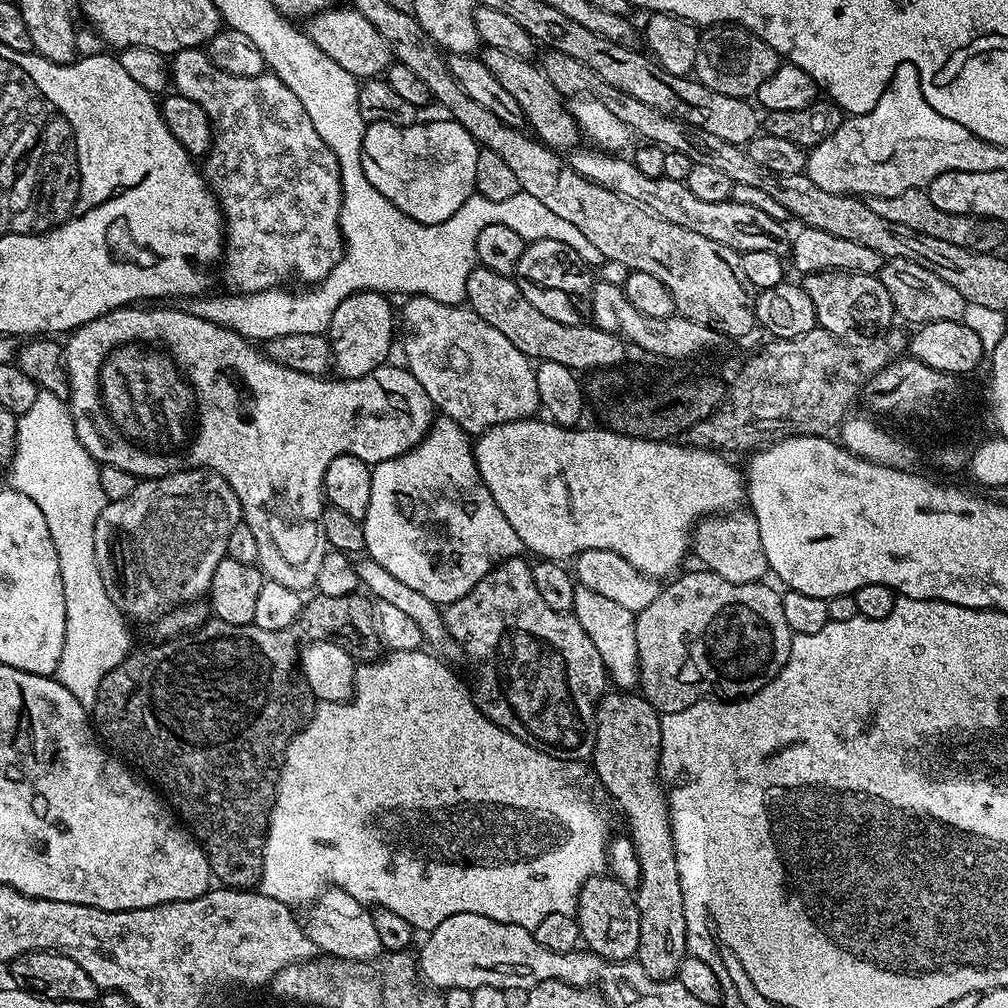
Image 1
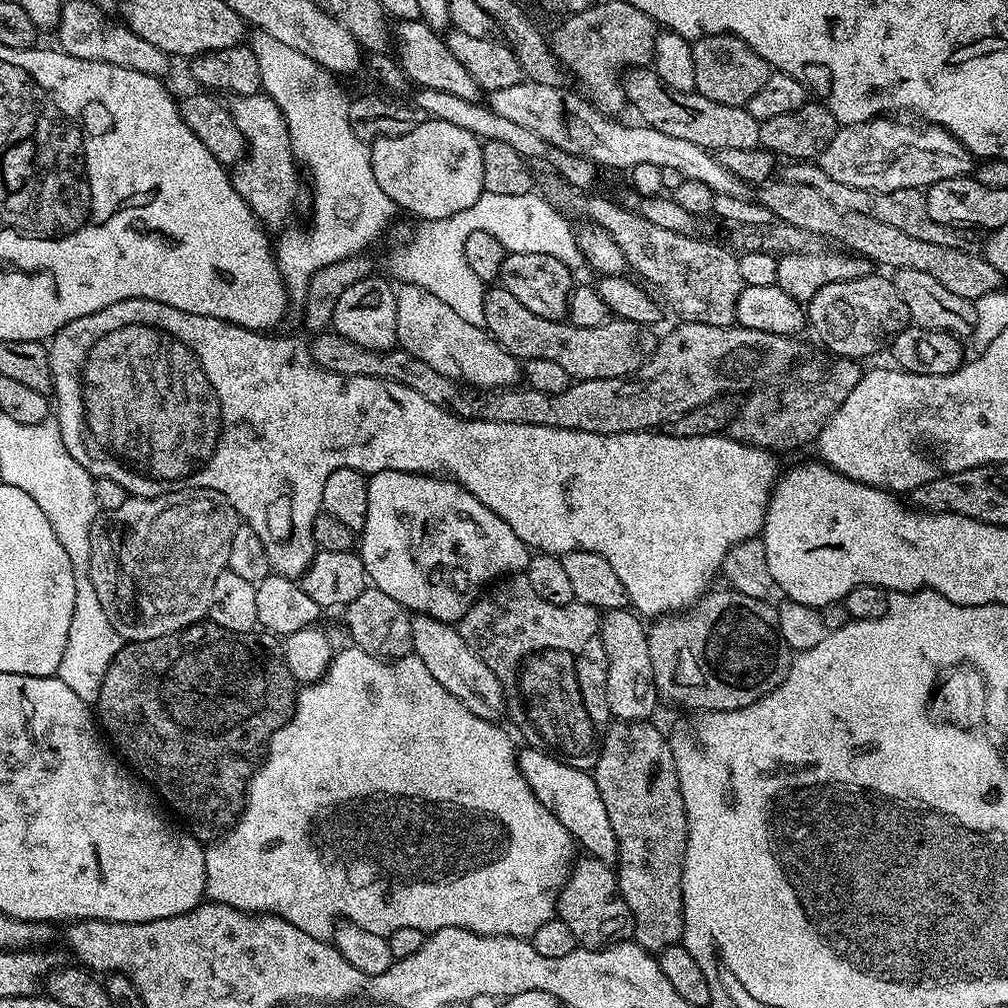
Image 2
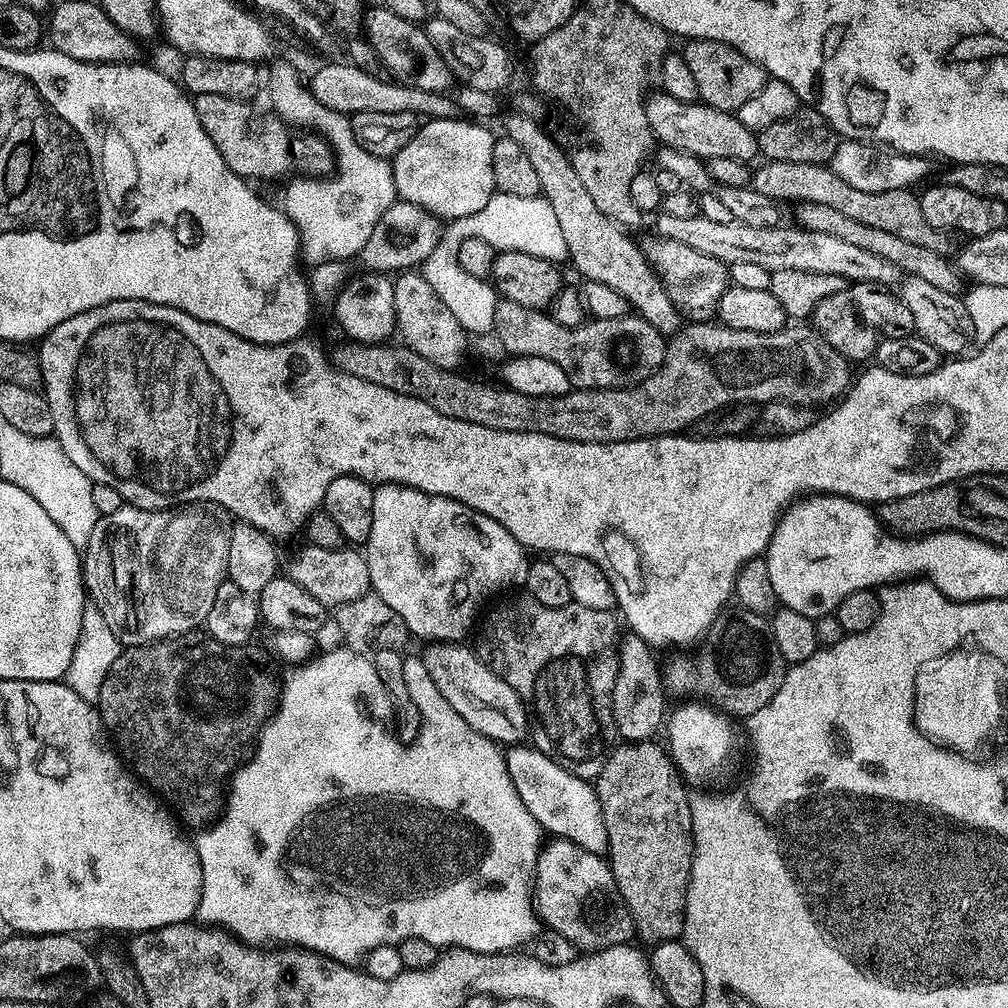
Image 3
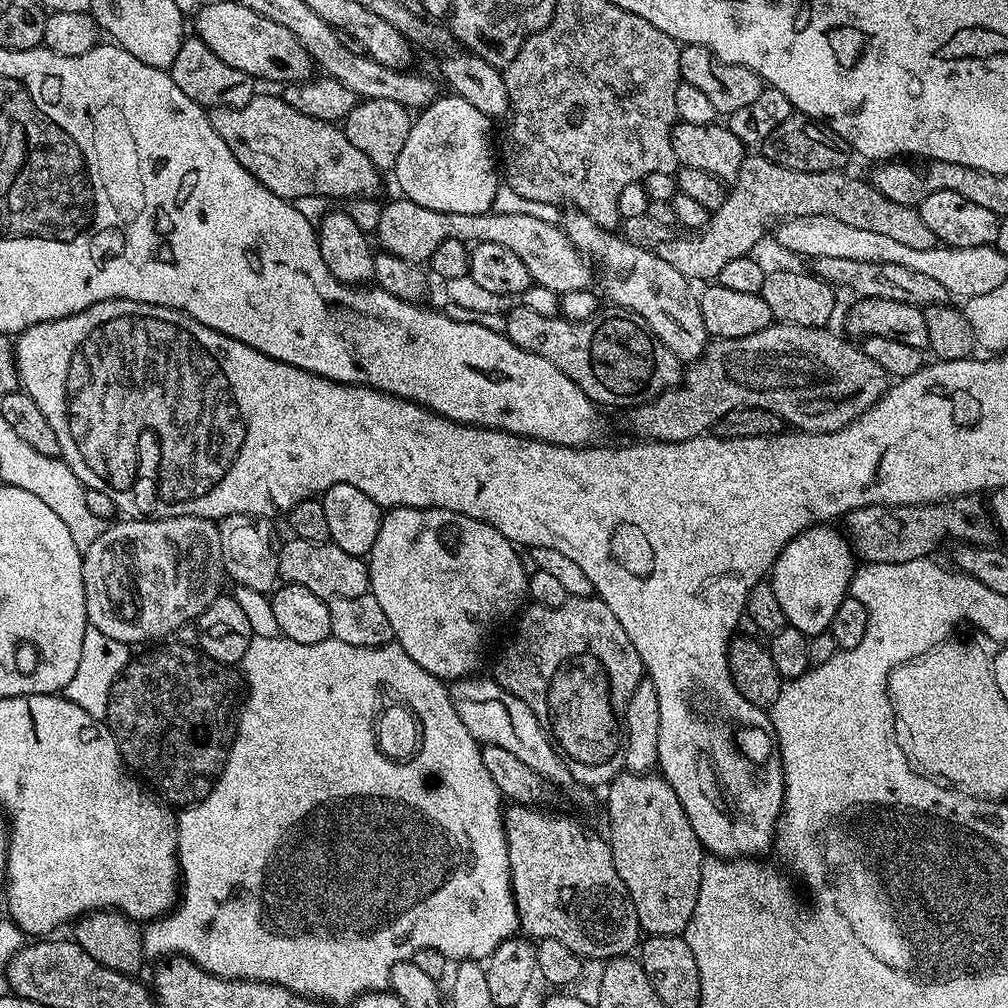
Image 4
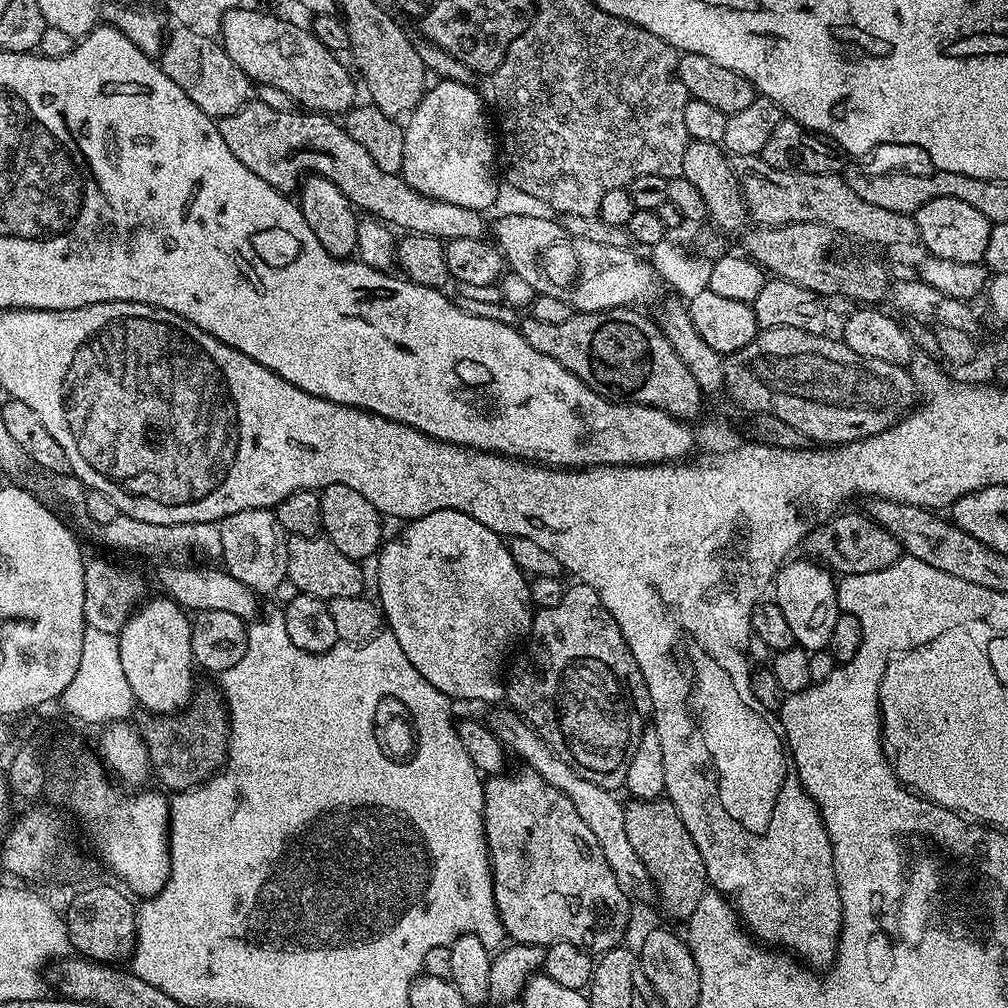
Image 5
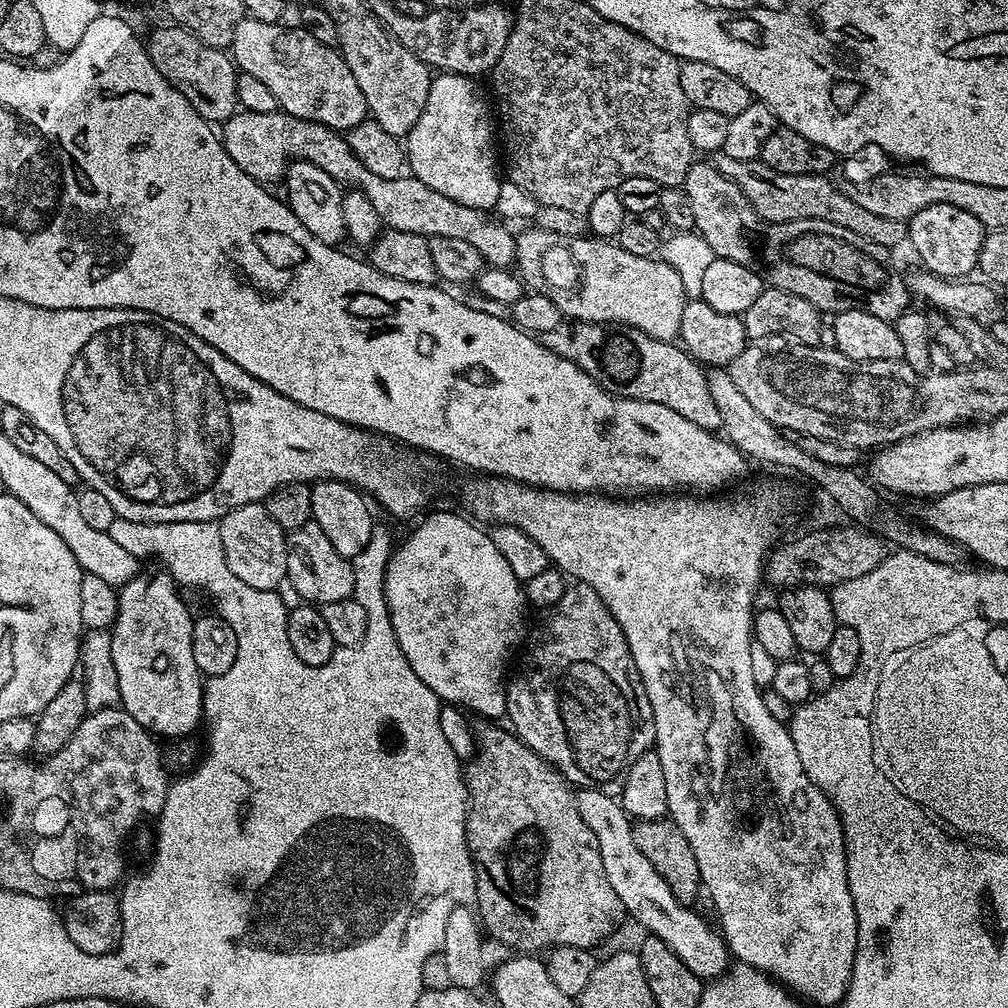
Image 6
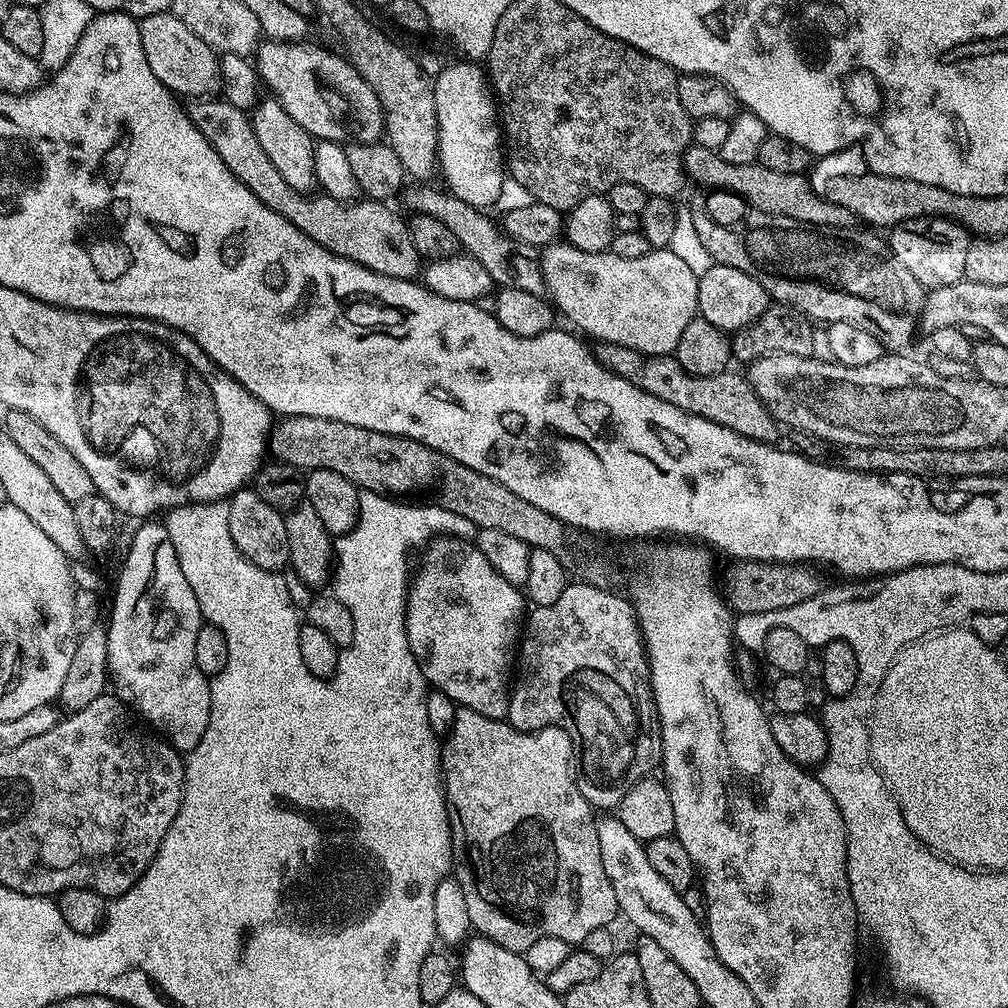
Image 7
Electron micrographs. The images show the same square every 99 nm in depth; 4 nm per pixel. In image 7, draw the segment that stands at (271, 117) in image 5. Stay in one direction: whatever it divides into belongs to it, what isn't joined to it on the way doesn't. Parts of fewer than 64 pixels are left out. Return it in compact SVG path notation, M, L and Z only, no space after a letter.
M416 182L411 185L413 188L408 186L403 189L402 197L404 196L404 204L409 208L409 213L446 222L446 227L452 231L454 238L458 238L461 249L482 262L482 266L486 266L493 285L510 290L526 290L526 294L545 295L537 249L512 240L497 221L495 224L488 217L487 211L470 206L470 202L462 202L462 198L449 194L443 187L431 188L430 185L428 182Z

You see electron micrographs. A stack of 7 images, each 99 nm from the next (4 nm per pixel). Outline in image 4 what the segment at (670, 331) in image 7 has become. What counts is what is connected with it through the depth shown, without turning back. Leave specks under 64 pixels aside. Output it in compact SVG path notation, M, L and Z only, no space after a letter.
M397 198L381 207L377 234L381 244L379 247L383 251L419 266L429 261L434 250L446 240L456 239L467 244L490 241L498 242L518 254L518 258L522 258L522 263L526 265L526 270L530 270L533 281L546 286L546 290L554 290L557 294L582 290L593 283L592 276L594 280L594 268L588 257L571 244L559 225L526 214L450 214L428 210L413 200Z

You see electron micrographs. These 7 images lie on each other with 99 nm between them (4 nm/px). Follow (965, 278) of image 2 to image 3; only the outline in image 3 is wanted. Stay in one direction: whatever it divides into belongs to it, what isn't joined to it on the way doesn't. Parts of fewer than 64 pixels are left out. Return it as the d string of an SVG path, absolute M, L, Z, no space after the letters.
M817 203L800 204L797 207L799 223L809 232L822 232L824 234L834 234L834 238L842 238L842 242L851 242L862 250L870 250L870 254L878 254L878 258L886 258L888 262L894 262L900 268L905 277L917 276L924 279L938 290L946 290L946 294L960 296L961 275L949 257L942 254L934 254L934 250L925 250L911 242L889 234L886 230L878 230L874 226L865 226L863 222L854 222L854 218L846 218L846 214L834 210L830 206L818 206Z

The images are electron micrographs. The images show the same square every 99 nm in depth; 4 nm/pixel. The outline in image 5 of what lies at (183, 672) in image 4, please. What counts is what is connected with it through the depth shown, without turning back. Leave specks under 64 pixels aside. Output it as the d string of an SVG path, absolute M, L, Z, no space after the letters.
M197 687L186 708L175 714L145 715L144 724L139 725L140 736L146 742L146 754L150 754L152 776L160 779L159 787L169 788L169 793L189 792L191 788L211 780L228 755L228 709L223 695L215 687L212 688Z

